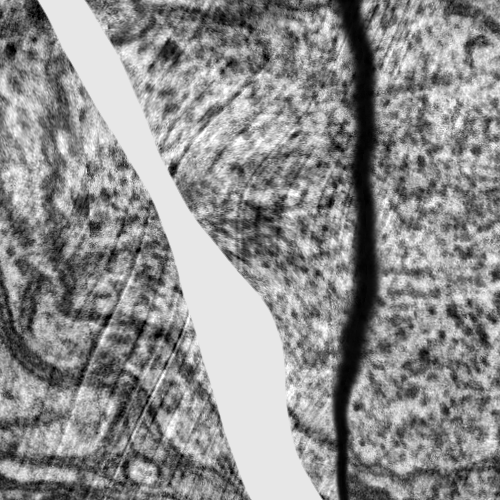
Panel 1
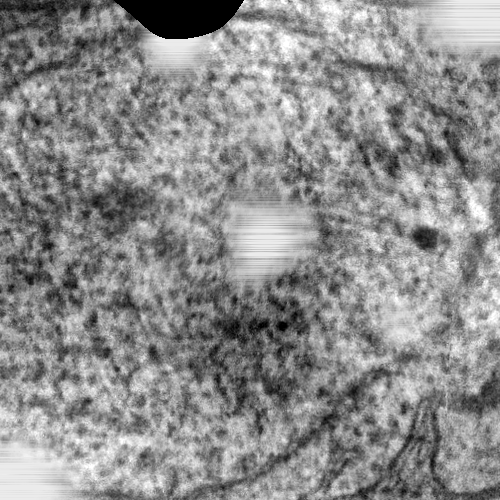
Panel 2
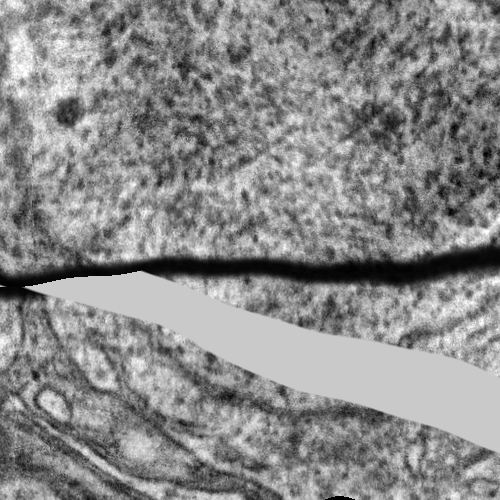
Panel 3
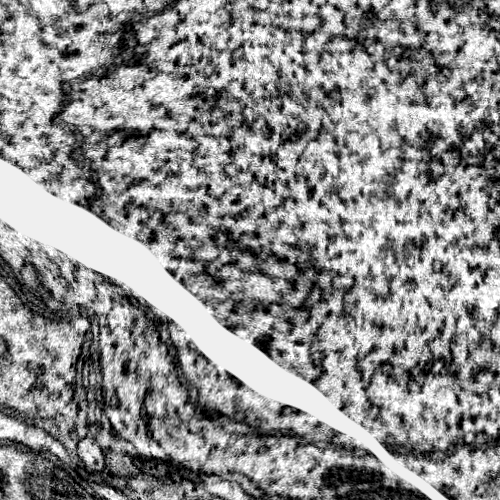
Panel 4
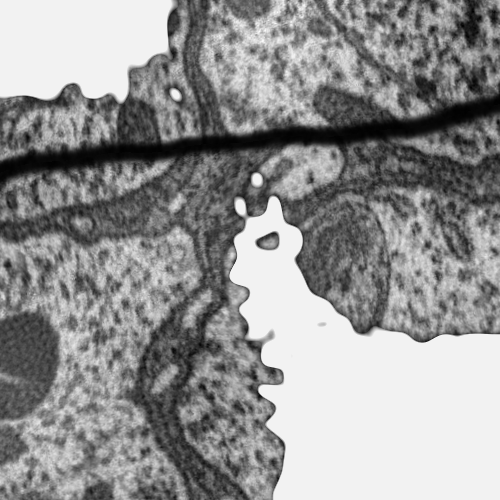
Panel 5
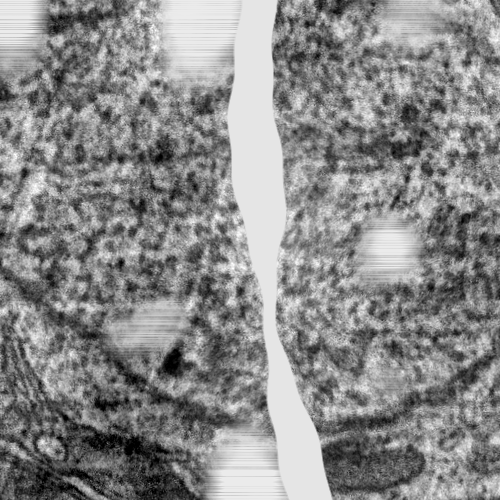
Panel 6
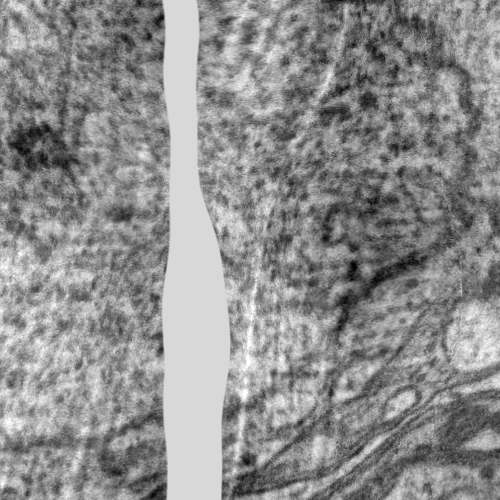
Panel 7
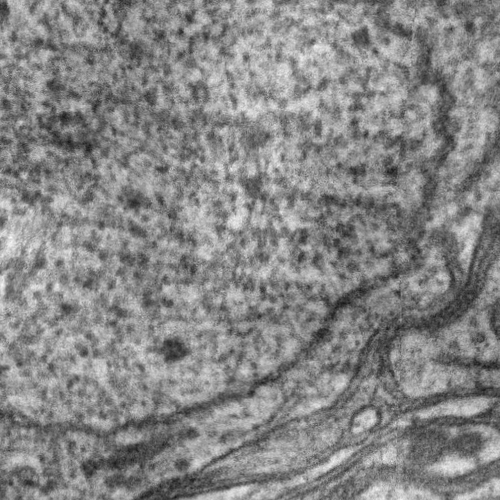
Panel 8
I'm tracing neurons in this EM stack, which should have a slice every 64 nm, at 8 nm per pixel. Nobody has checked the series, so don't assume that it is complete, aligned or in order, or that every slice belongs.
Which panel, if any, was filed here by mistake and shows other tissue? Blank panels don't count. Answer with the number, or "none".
5

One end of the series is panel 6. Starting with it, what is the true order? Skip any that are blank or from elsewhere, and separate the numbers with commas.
6, 4, 2, 3, 7, 8, 1

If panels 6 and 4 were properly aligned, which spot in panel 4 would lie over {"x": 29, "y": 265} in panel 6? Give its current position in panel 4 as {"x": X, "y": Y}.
{"x": 135, "y": 216}

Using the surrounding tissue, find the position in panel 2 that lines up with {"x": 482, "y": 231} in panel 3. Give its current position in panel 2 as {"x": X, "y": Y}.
{"x": 0, "y": 296}

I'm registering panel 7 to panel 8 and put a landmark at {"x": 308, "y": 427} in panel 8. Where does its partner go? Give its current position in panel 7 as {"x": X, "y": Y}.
{"x": 342, "y": 418}

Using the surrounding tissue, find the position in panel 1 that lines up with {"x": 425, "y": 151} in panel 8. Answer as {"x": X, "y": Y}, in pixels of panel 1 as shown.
{"x": 68, "y": 210}

